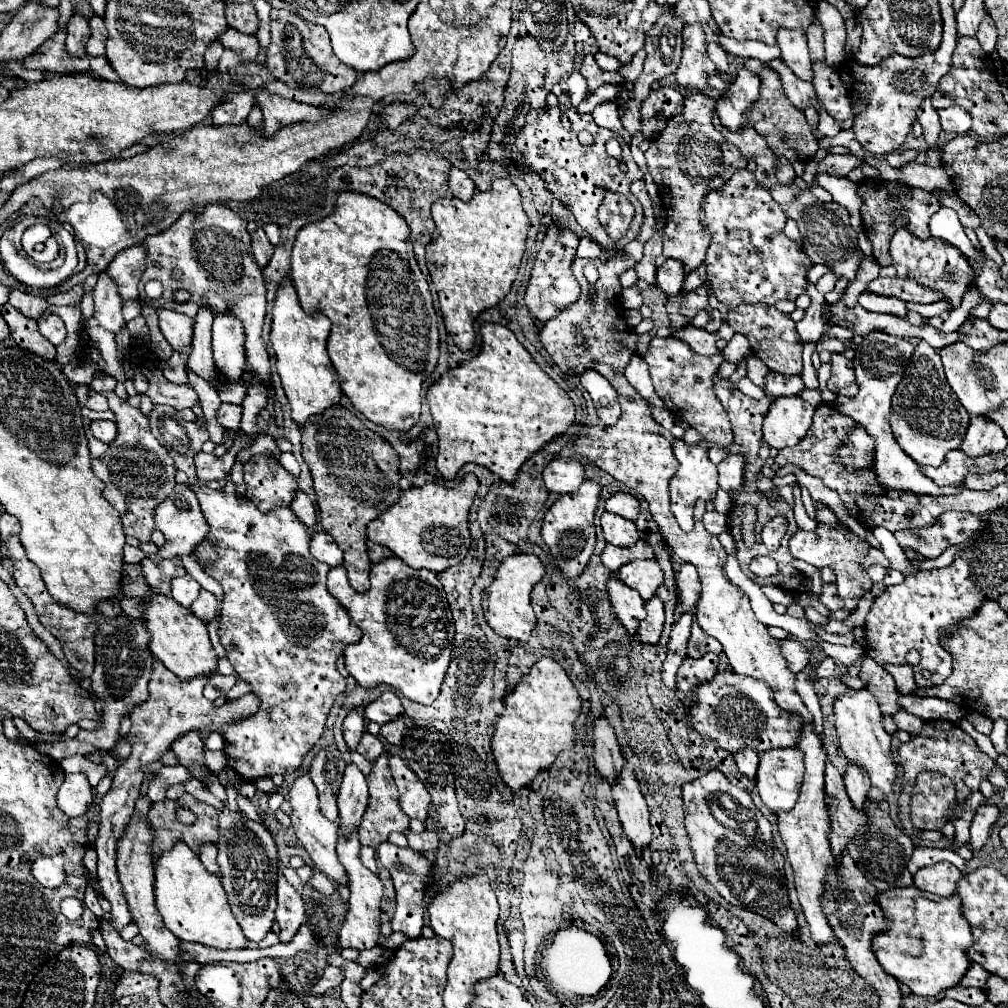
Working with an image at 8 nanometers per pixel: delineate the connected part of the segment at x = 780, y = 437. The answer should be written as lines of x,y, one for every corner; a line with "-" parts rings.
778,397
766,413
762,427
764,439
774,449
796,445
812,425
814,407
802,397

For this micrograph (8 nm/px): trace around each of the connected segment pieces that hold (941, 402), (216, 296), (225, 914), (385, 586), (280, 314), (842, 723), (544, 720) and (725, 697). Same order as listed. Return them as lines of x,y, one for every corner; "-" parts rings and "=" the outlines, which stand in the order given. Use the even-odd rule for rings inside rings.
920,341
916,345
916,351
912,355
912,361
906,365
906,371
904,371
904,377
900,381
900,385
896,387
896,393
892,397
892,417
890,417
890,425
892,425
892,433
894,433
894,439
898,441
898,445
902,447
904,453
908,453
918,465
932,465
932,467
938,467
942,461
944,461
944,455
950,451
950,449
958,449
964,435
966,435
966,429
968,429
968,423
970,423
970,415
968,411
960,405
958,397
954,395
954,391
950,389
946,377
944,377
944,369
942,369
942,361
940,361
940,355
934,347
930,347
928,343
=
226,203
204,205
200,213
182,213
182,217
170,229
146,237
142,245
146,251
146,269
138,283
140,301
150,305
150,299
144,293
144,285
150,279
158,279
164,287
164,293
158,299
152,299
154,309
174,309
178,313
188,315
190,319
196,319
198,305
202,305
202,297
206,297
206,301
214,305
214,317
222,311
236,315
242,321
246,335
244,347
248,367
260,383
270,387
270,357
262,341
262,325
266,315
266,287
262,269
250,253
250,233
246,229
246,221
-
174,269
180,271
178,279
172,275
-
174,289
190,291
192,297
188,305
174,305
174,301
170,301
=
174,843
172,849
154,857
154,899
166,929
180,941
196,941
216,949
246,947
246,937
230,911
220,877
206,871
200,857
186,843
=
398,557
374,563
370,569
370,581
370,591
356,593
350,587
342,565
332,567
328,573
328,591
346,609
350,609
352,621
362,627
362,639
344,649
346,669
362,687
386,683
410,701
430,705
440,693
452,649
442,649
438,657
430,657
430,661
426,661
426,657
414,657
414,653
410,653
402,643
420,645
420,639
440,639
444,645
452,647
454,621
442,583
436,573
428,569
412,569
=
286,277
278,285
276,299
274,299
274,311
272,311
270,343
276,351
278,375
282,379
282,387
292,407
292,419
298,425
304,425
310,415
322,413
322,409
336,405
342,395
336,371
326,353
326,339
330,333
330,325
332,325
330,319
320,311
306,315
306,311
302,309
298,301
298,295
296,295
296,289
290,277
=
848,691
846,695
840,695
836,699
834,715
836,715
838,739
846,759
854,765
862,765
862,769
868,771
872,785
878,787
884,793
884,797
894,793
894,785
898,779
898,765
892,759
892,749
890,749
892,737
884,729
884,717
882,711
878,709
878,701
868,691
=
542,657
540,661
536,661
532,665
530,673
524,675
518,681
518,685
506,695
504,711
496,723
494,737
492,737
492,753
494,753
496,765
498,765
500,777
502,777
502,781
506,781
506,785
510,789
520,789
520,787
530,785
542,769
548,769
554,763
554,759
558,757
558,753
562,749
572,747
572,743
574,743
574,721
580,713
580,705
582,705
582,699
580,699
578,691
574,689
572,681
568,679
566,671
556,661
552,661
548,657
=
718,671
710,681
704,681
694,689
694,697
696,699
686,701
688,725
702,737
710,737
710,741
726,749
730,755
746,747
756,753
794,747
802,733
802,719
796,713
778,709
772,689
764,681
742,677
732,671

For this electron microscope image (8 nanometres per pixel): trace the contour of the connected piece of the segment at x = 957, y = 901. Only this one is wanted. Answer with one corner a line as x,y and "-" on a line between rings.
916,887
880,891
876,897
890,927
874,937
874,953
886,973
910,987
912,993
934,997
962,981
970,967
966,949
974,943
972,927
962,917
962,899
958,893
950,897
934,897

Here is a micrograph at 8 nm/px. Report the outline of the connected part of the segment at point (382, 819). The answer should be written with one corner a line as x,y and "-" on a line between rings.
382,753
376,763
374,763
374,769
368,777
368,787
370,787
370,801
368,801
368,809
362,817
362,825
358,827
358,839
362,845
370,845
370,847
378,847
382,841
388,841
390,833
392,831
406,831
408,825
410,825
410,819
408,815
400,809
398,805
398,791
396,791
396,785
394,785
394,779
390,775
390,769
388,769
388,753

